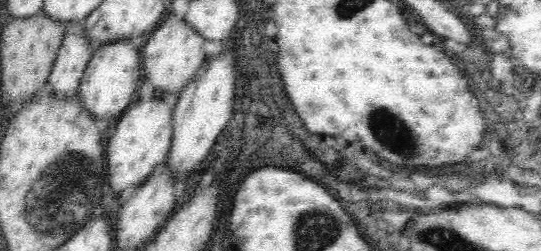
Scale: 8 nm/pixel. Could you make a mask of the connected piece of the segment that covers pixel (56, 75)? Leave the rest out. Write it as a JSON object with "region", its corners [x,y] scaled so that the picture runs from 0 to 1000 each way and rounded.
{"region":[[[129,88],[124,100],[135,104],[139,139],[120,131],[104,247],[87,311],[87,343],[100,382],[133,398],[146,367],[152,307],[168,231],[153,135],[153,88]]]}

